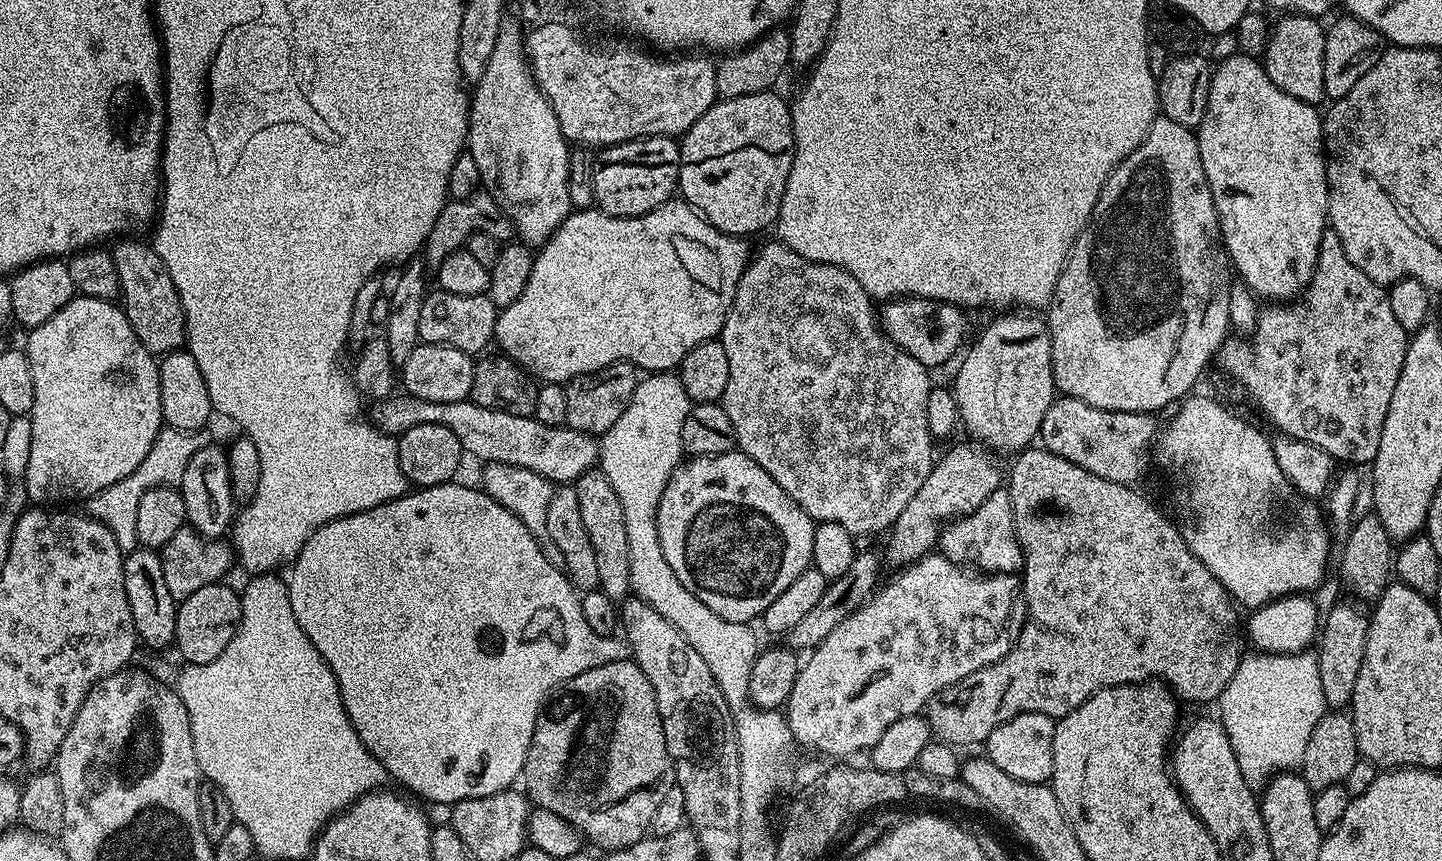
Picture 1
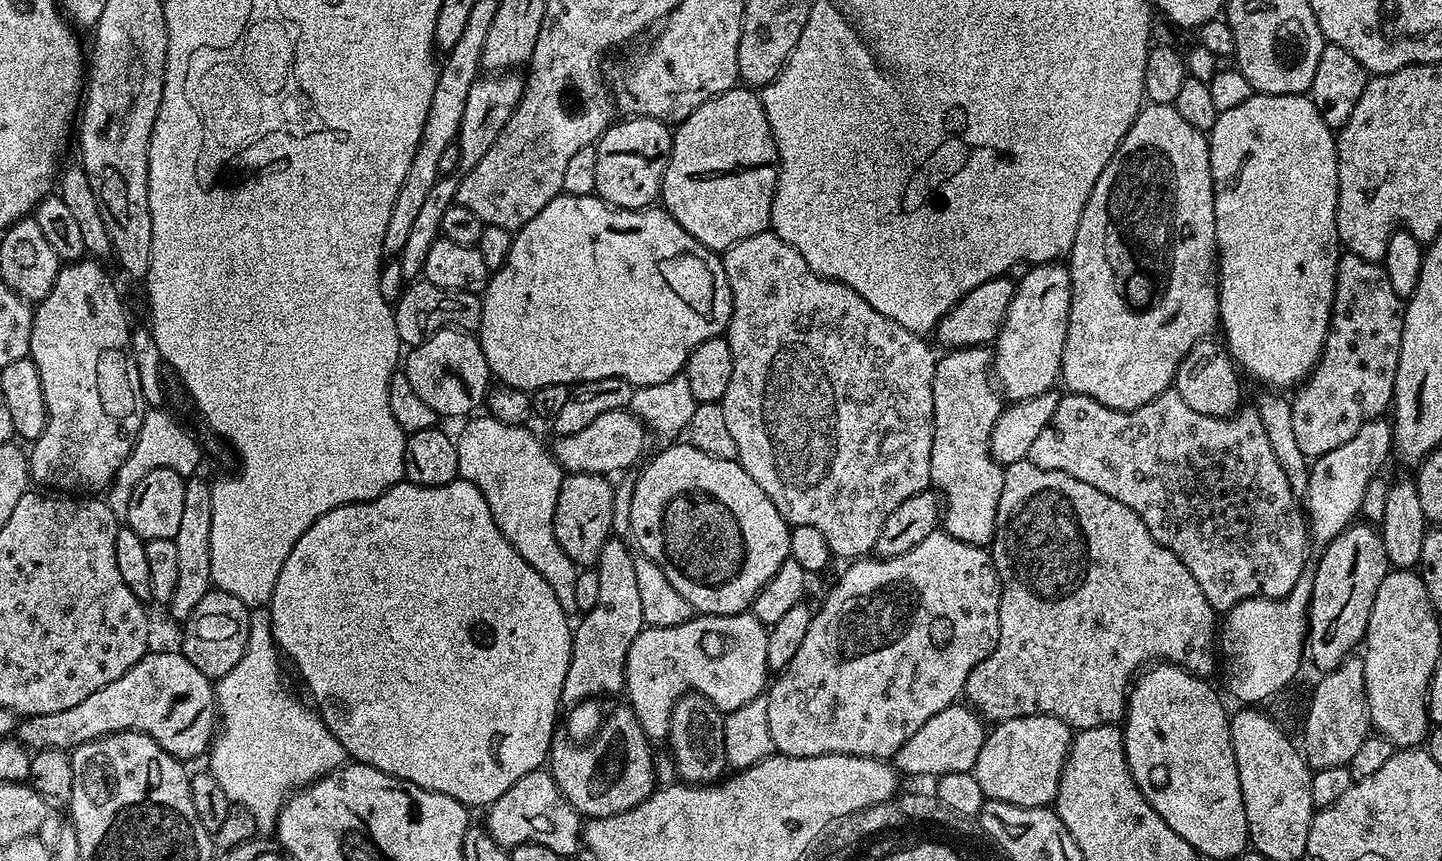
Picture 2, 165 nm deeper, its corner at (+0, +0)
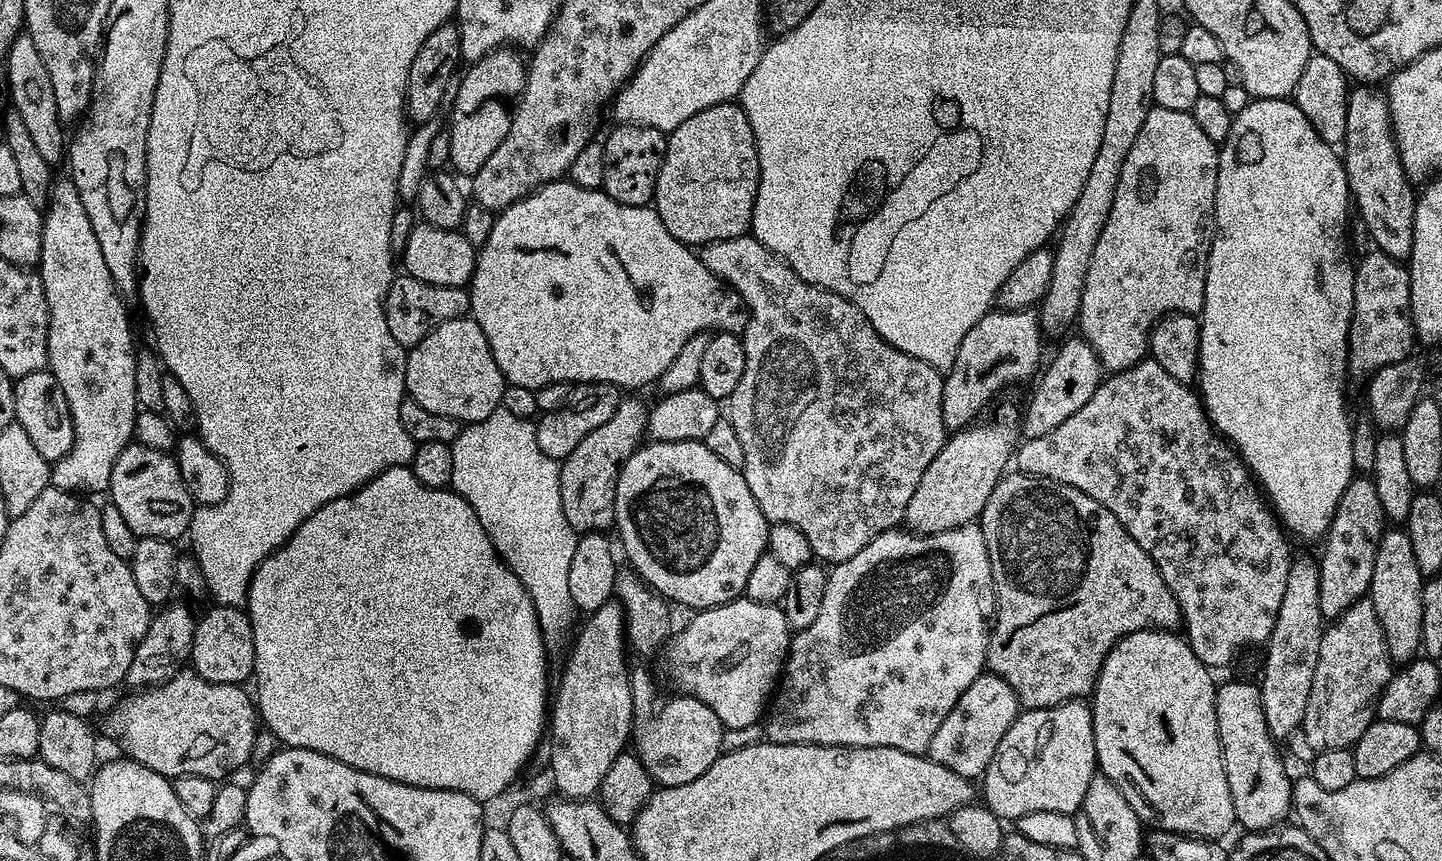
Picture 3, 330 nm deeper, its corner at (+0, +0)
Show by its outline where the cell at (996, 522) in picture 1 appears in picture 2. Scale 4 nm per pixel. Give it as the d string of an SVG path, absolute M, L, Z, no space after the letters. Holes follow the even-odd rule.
M981 346L953 348L943 355L937 359L934 370L931 487L942 497L943 531L967 544L988 546L996 533L998 498L1002 498L1004 481L1004 468L992 459L988 445L1002 411L1002 396L993 383L994 352L991 347Z

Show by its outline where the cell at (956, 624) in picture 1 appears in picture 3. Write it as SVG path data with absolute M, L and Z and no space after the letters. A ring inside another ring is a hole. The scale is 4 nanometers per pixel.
M979 523L963 524L961 528L946 530L929 536L919 535L911 530L893 530L878 534L854 558L835 565L829 571L826 594L818 618L810 626L799 629L791 637L788 659L782 665L782 675L778 687L770 701L762 732L774 744L821 744L842 748L893 748L903 752L927 753L930 738L938 731L938 726L954 710L958 698L966 694L966 686L974 682L986 668L988 658L988 637L996 618L996 583L992 580L990 554L986 550L986 538Z

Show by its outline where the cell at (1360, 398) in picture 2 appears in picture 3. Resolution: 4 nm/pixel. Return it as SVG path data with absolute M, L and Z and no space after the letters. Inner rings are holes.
M1369 251L1364 261L1355 265L1354 274L1354 310L1352 325L1348 331L1348 370L1353 377L1371 377L1378 369L1387 364L1397 364L1413 355L1412 344L1417 343L1416 328L1412 325L1410 310L1410 276L1401 261L1390 258L1385 252Z

